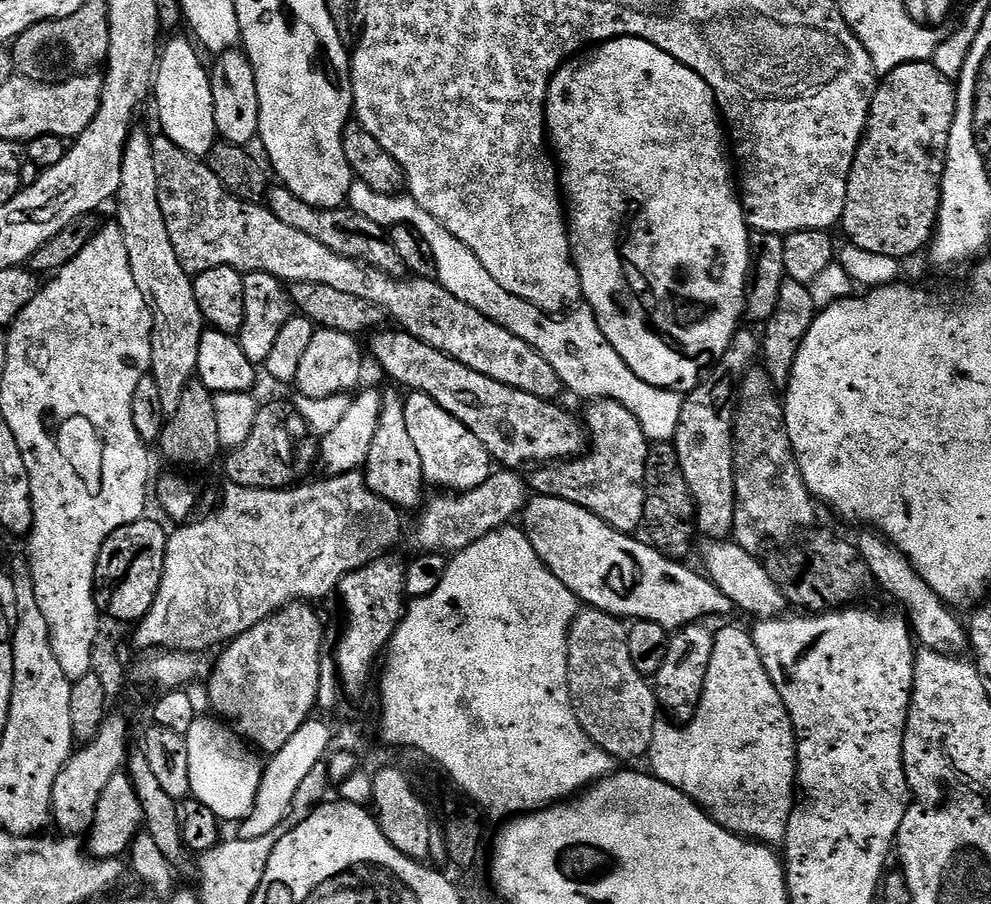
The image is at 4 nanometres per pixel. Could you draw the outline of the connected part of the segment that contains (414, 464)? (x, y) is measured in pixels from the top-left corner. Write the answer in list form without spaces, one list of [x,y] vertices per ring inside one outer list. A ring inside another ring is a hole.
[[[385,391],[381,395],[378,430],[368,447],[368,460],[362,471],[364,481],[374,494],[401,510],[416,507],[419,509],[425,499],[424,488],[426,489],[422,458],[418,458],[418,449],[414,447],[414,442],[410,439],[410,429],[406,426],[404,396],[399,391],[396,392]]]

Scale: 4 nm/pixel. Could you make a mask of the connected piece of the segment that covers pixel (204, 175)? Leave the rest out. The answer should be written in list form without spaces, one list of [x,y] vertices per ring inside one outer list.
[[[157,135],[152,141],[154,150],[154,170],[158,170],[158,202],[162,206],[162,214],[169,220],[170,242],[174,242],[174,254],[178,254],[178,262],[190,274],[199,274],[206,270],[214,270],[214,266],[230,266],[241,274],[246,272],[265,272],[274,274],[278,279],[301,284],[302,282],[318,282],[326,286],[334,286],[334,290],[343,290],[346,294],[354,294],[354,298],[366,298],[366,302],[374,302],[374,306],[386,310],[389,317],[397,320],[403,331],[414,334],[422,342],[434,346],[434,350],[442,350],[450,358],[462,362],[462,366],[470,366],[470,370],[478,370],[478,374],[486,374],[486,378],[494,378],[494,382],[502,382],[511,388],[526,390],[526,394],[534,394],[543,400],[555,401],[556,395],[562,392],[562,385],[554,366],[538,354],[534,346],[530,346],[518,334],[510,334],[498,322],[486,318],[474,306],[466,306],[450,290],[440,285],[436,278],[408,278],[412,280],[396,280],[391,272],[351,260],[342,254],[330,250],[330,246],[322,246],[318,238],[310,238],[310,234],[302,234],[302,230],[294,230],[294,226],[286,226],[286,222],[274,218],[270,209],[260,202],[241,200],[232,195],[228,188],[214,174],[203,159],[192,156],[180,149],[170,137]]]

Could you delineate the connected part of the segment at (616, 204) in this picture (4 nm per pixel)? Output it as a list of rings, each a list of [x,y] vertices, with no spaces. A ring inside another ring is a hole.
[[[618,36],[614,40],[605,40],[603,44],[593,47],[591,50],[585,51],[583,54],[577,55],[575,58],[565,62],[553,74],[552,81],[548,87],[548,101],[544,107],[544,118],[551,147],[552,144],[556,147],[557,153],[555,152],[555,155],[558,157],[560,187],[563,199],[566,201],[568,241],[572,247],[572,259],[576,261],[576,269],[580,275],[580,291],[583,303],[591,308],[594,315],[596,315],[598,326],[602,330],[602,334],[606,334],[610,346],[614,346],[614,350],[618,350],[622,362],[626,362],[626,366],[630,366],[630,370],[634,370],[634,374],[638,374],[638,378],[642,378],[642,382],[650,382],[650,386],[668,388],[672,392],[681,394],[694,391],[700,385],[700,381],[705,373],[715,368],[716,363],[722,358],[722,354],[726,354],[726,346],[730,346],[730,342],[738,330],[739,324],[736,323],[739,322],[740,316],[742,320],[742,317],[745,315],[744,291],[748,285],[748,234],[750,229],[748,221],[744,219],[744,206],[741,197],[738,195],[737,185],[734,183],[734,168],[730,163],[730,152],[729,149],[728,152],[724,149],[726,128],[722,123],[722,113],[716,103],[716,95],[712,93],[712,87],[697,72],[690,70],[685,64],[678,62],[670,54],[666,54],[666,50],[662,50],[658,46],[654,46],[637,36]]]

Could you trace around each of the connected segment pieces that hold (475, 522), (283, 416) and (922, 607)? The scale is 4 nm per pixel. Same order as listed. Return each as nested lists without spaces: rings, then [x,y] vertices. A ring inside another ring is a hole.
[[[500,470],[474,490],[459,494],[436,494],[432,501],[429,499],[423,505],[419,513],[420,521],[416,524],[416,540],[421,544],[421,549],[424,552],[443,550],[455,554],[494,529],[505,527],[511,521],[508,519],[512,515],[515,517],[526,501],[525,481],[523,484],[516,476],[519,475],[515,471]]]
[[[291,403],[260,404],[254,418],[254,430],[242,446],[231,449],[223,461],[231,483],[247,488],[287,488],[303,481],[318,460],[318,440],[302,414]],[[228,456],[228,461],[227,460]]]
[[[875,530],[861,532],[864,533],[854,540],[861,558],[866,562],[873,581],[877,585],[881,584],[905,608],[903,611],[910,621],[915,639],[932,652],[967,653],[970,648],[970,632],[965,621],[963,624],[952,613],[955,611],[945,604],[938,594],[934,594],[934,590],[930,590],[927,582],[913,570],[912,563],[898,551],[895,544],[891,544],[885,536]]]

